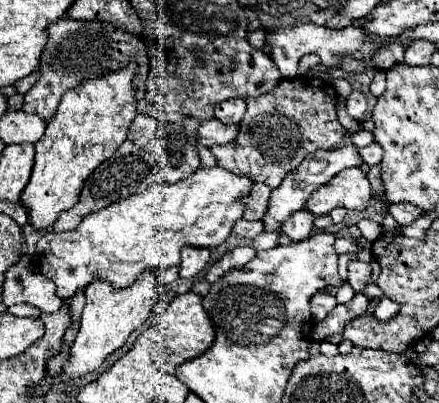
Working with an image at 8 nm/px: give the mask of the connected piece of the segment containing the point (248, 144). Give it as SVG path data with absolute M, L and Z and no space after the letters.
M318 77L282 79L264 97L246 99L246 115L240 121L236 141L212 147L218 167L232 173L248 173L248 179L278 187L300 161L318 149L336 149L346 137L346 129L336 117L336 89Z

